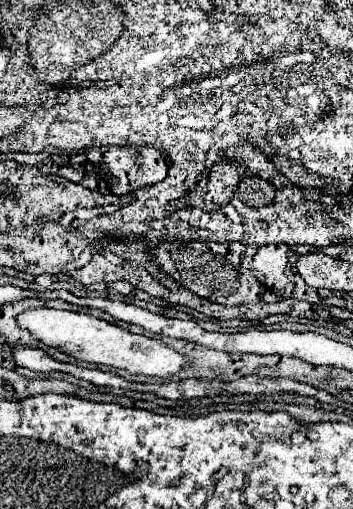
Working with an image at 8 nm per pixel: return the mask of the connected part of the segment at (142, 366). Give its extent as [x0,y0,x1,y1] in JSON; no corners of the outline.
[18,308,188,378]

